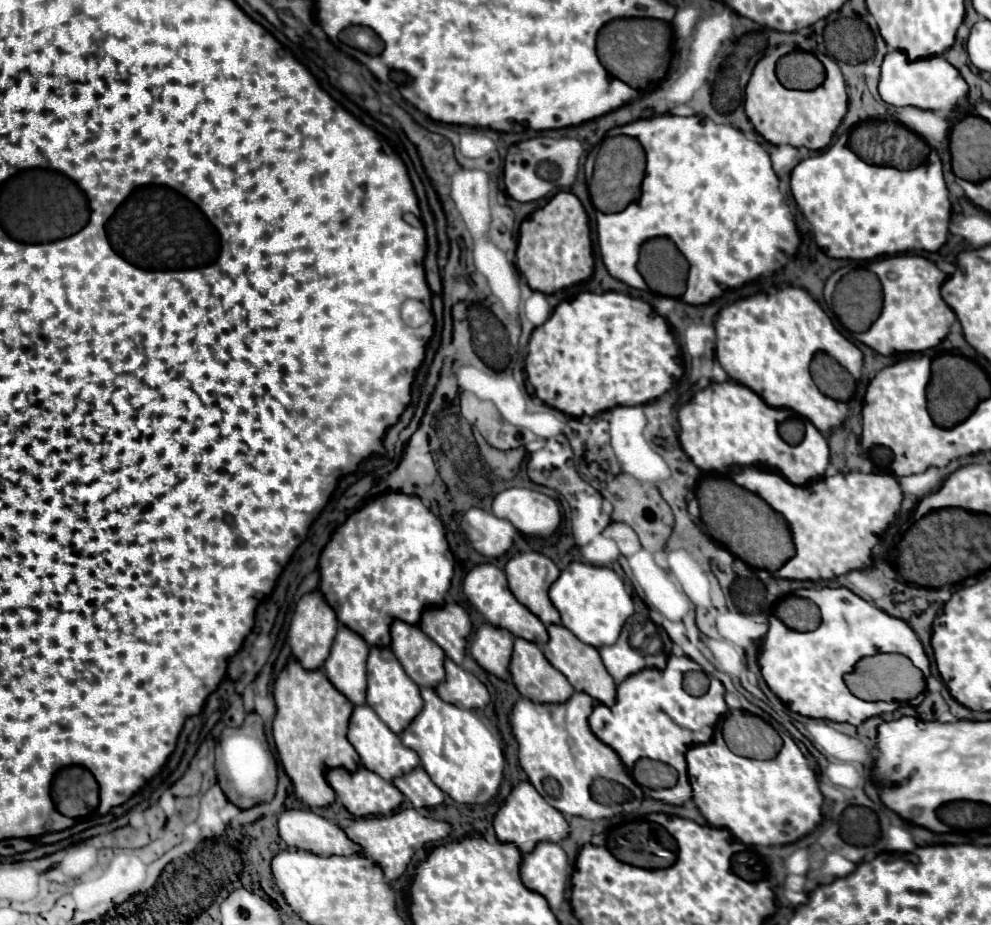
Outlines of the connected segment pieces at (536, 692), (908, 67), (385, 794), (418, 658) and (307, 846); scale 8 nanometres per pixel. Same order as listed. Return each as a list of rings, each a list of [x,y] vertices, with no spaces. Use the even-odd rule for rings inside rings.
[[[526,639],[514,641],[510,673],[518,691],[534,703],[564,703],[574,693],[574,687],[550,665],[540,647]]]
[[[890,51],[882,63],[882,77],[878,91],[886,103],[896,107],[912,105],[932,111],[952,111],[958,99],[968,95],[968,83],[964,81],[960,71],[952,67],[944,57],[910,61],[902,51]]]
[[[364,767],[354,773],[332,769],[326,773],[326,779],[336,791],[338,801],[356,817],[390,815],[404,801],[404,795],[390,781]]]
[[[404,621],[392,623],[392,651],[408,677],[420,687],[436,687],[446,679],[444,651],[420,631],[418,625]]]
[[[292,809],[284,811],[278,821],[280,837],[296,849],[304,849],[316,855],[358,855],[360,845],[352,843],[340,823],[320,817],[312,811]]]

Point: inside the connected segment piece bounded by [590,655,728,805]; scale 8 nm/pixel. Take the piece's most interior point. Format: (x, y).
(654, 717)

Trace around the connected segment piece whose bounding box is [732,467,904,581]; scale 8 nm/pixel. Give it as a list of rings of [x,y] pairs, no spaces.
[[[754,467],[738,469],[734,483],[760,495],[774,511],[786,517],[794,535],[796,555],[776,571],[784,579],[818,581],[846,575],[854,569],[872,565],[872,547],[880,543],[880,535],[894,521],[902,505],[902,487],[896,475],[880,473],[836,473],[806,485],[792,485],[778,473],[758,471]]]

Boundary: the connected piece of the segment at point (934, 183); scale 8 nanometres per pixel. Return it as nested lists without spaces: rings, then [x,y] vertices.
[[[844,135],[830,149],[794,167],[792,195],[812,223],[816,243],[834,259],[862,261],[880,255],[938,251],[948,239],[952,205],[936,153],[926,165],[908,171],[878,167],[864,163],[848,147]]]

